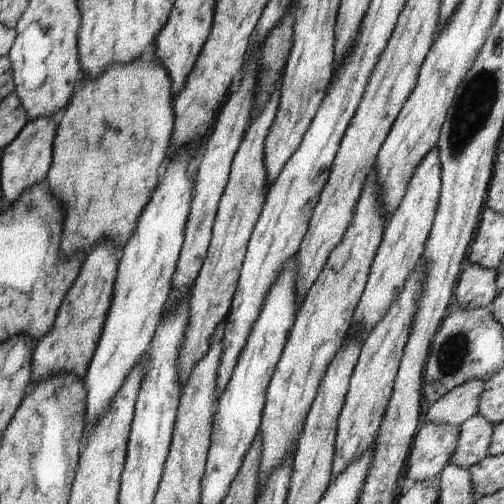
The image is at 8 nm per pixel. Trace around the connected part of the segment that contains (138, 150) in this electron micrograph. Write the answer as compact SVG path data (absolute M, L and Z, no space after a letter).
M156 58L146 62L136 59L123 65L115 64L95 79L80 79L57 128L52 162L45 178L49 192L64 204L59 252L66 259L76 252L85 257L95 245L105 241L109 241L119 253L135 233L140 215L159 185L164 160L167 158L175 119L172 100L171 82Z

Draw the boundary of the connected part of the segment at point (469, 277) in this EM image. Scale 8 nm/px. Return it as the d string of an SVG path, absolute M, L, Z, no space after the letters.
M472 264L464 265L455 283L454 296L461 309L471 311L486 308L499 293L496 288L496 271Z

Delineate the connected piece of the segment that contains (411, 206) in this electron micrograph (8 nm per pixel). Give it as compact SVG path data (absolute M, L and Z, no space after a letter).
M436 146L416 167L398 210L385 224L384 234L375 254L364 292L354 309L348 336L352 332L357 335L358 339L365 340L404 290L406 281L417 269L418 262L422 259L425 242L428 240L436 214L440 191L441 166L439 150Z

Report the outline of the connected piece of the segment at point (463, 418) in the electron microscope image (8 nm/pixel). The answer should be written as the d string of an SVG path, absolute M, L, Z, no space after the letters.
M468 381L449 390L426 412L425 422L437 425L450 425L460 428L478 412L480 393L484 381Z

